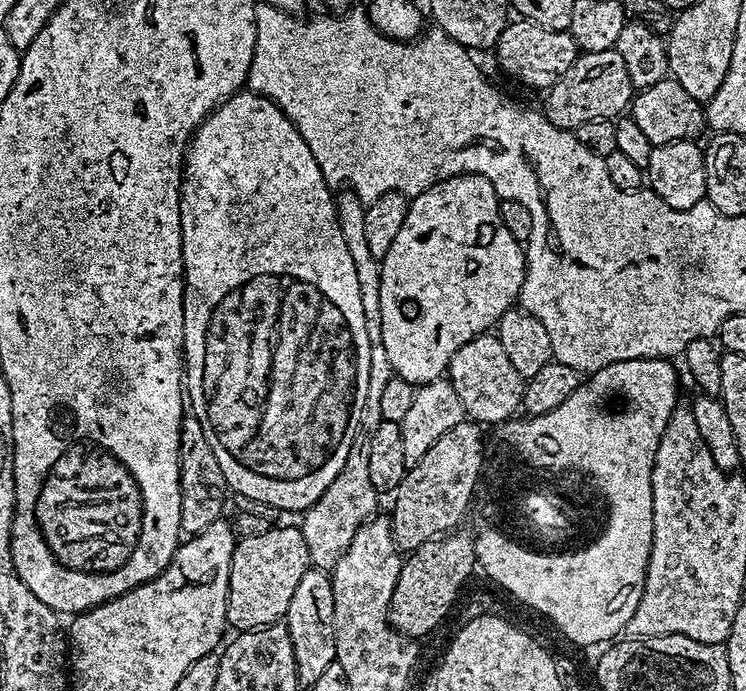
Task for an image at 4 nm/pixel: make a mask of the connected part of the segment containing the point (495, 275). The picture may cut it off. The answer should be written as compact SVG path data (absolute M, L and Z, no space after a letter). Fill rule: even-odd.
M475 174L452 176L449 180L440 180L434 186L430 186L424 192L411 197L408 213L402 222L402 230L394 234L394 242L390 242L390 250L379 261L380 264L380 345L386 352L388 367L399 379L405 380L413 386L428 384L431 380L441 378L448 371L448 363L454 358L454 354L466 342L470 342L475 336L485 335L491 326L499 325L504 313L509 311L517 303L520 295L520 283L524 281L524 269L526 267L526 252L521 241L510 234L510 230L504 225L500 215L501 201L498 199L492 183L486 178Z

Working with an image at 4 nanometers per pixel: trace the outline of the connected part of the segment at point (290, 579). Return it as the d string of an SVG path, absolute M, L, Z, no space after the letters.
M273 526L266 534L237 539L228 575L228 624L236 630L267 628L288 612L294 589L310 567L306 542L299 527Z

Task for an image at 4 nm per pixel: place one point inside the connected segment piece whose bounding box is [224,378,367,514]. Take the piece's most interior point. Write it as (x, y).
(293, 495)

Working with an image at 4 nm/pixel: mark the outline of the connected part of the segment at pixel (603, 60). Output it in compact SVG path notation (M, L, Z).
M614 50L577 55L570 67L547 89L542 115L554 126L574 130L586 122L609 120L629 111L634 89L624 73L624 63Z

